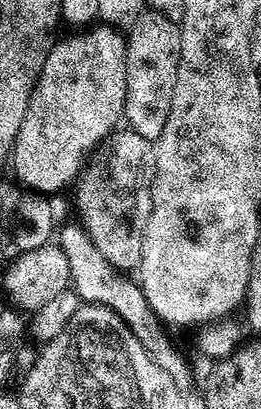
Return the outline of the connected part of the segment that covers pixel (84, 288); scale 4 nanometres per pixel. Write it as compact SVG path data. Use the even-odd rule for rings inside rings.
M80 221L65 222L62 226L60 223L55 230L55 241L67 256L67 265L71 267L69 285L78 299L82 303L105 306L111 312L115 312L123 320L123 324L127 324L130 332L137 337L139 344L143 344L151 360L159 364L159 368L174 376L181 375L183 362L177 355L176 348L169 343L168 336L164 334L166 331L162 323L151 312L140 285L132 277L122 276L120 271L107 264L107 260L103 260L103 252L95 248L95 240L91 240L91 236L81 227Z

